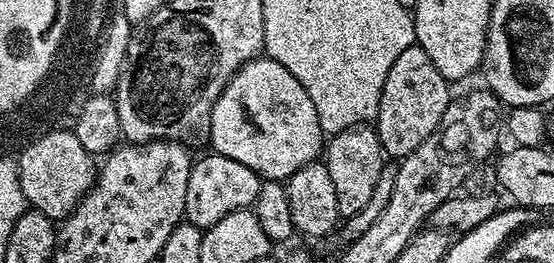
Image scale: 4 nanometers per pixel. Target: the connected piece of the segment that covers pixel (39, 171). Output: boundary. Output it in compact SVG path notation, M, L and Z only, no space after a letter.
M56 128L30 141L20 150L17 178L23 187L26 202L60 223L84 199L95 180L95 161L68 128Z

